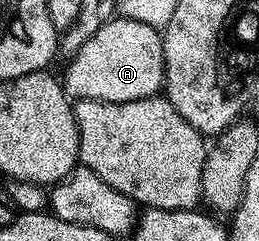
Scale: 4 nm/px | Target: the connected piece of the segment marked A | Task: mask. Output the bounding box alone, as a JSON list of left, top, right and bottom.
[64,17,166,103]

